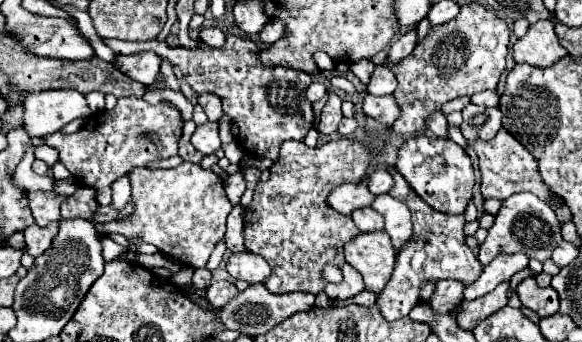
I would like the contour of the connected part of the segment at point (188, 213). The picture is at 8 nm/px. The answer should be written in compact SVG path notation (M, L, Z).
M182 163L174 169L136 167L128 173L128 179L132 185L132 215L112 223L94 221L94 213L98 209L96 191L92 187L78 187L76 193L66 197L62 203L62 219L86 219L100 235L120 233L126 239L140 239L156 245L162 253L182 265L194 269L206 267L216 243L224 237L226 215L232 209L232 203L224 193L222 177L210 169L204 171L200 165Z

